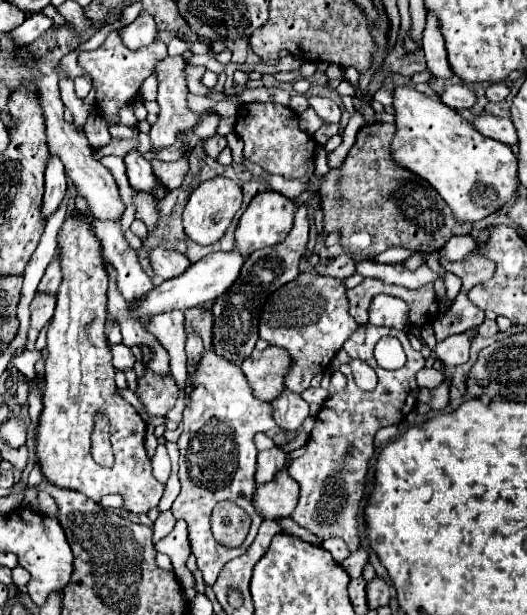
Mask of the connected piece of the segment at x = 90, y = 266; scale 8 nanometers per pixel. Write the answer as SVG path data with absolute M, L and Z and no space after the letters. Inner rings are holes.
M73 211L65 219L57 235L57 247L61 255L61 273L63 281L57 293L57 307L53 321L47 331L47 359L45 359L45 395L43 395L43 411L39 417L37 429L37 459L43 469L43 475L65 489L75 489L99 501L103 495L119 493L125 499L125 509L131 513L147 513L155 507L163 495L165 485L159 483L151 475L151 461L145 453L145 421L141 415L117 393L115 385L115 367L111 365L111 349L105 335L105 321L107 321L107 285L109 273L105 267L101 243L93 235L93 227L89 221L81 217L79 211ZM95 415L105 415L111 425L111 445L115 453L113 467L101 467L93 461L91 455L91 433Z

